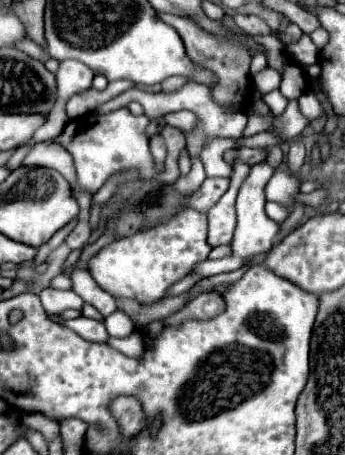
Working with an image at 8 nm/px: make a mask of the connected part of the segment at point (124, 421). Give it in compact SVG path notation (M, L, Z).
M120 397L112 401L112 413L118 415L118 425L124 437L134 437L144 427L144 413L136 397Z

